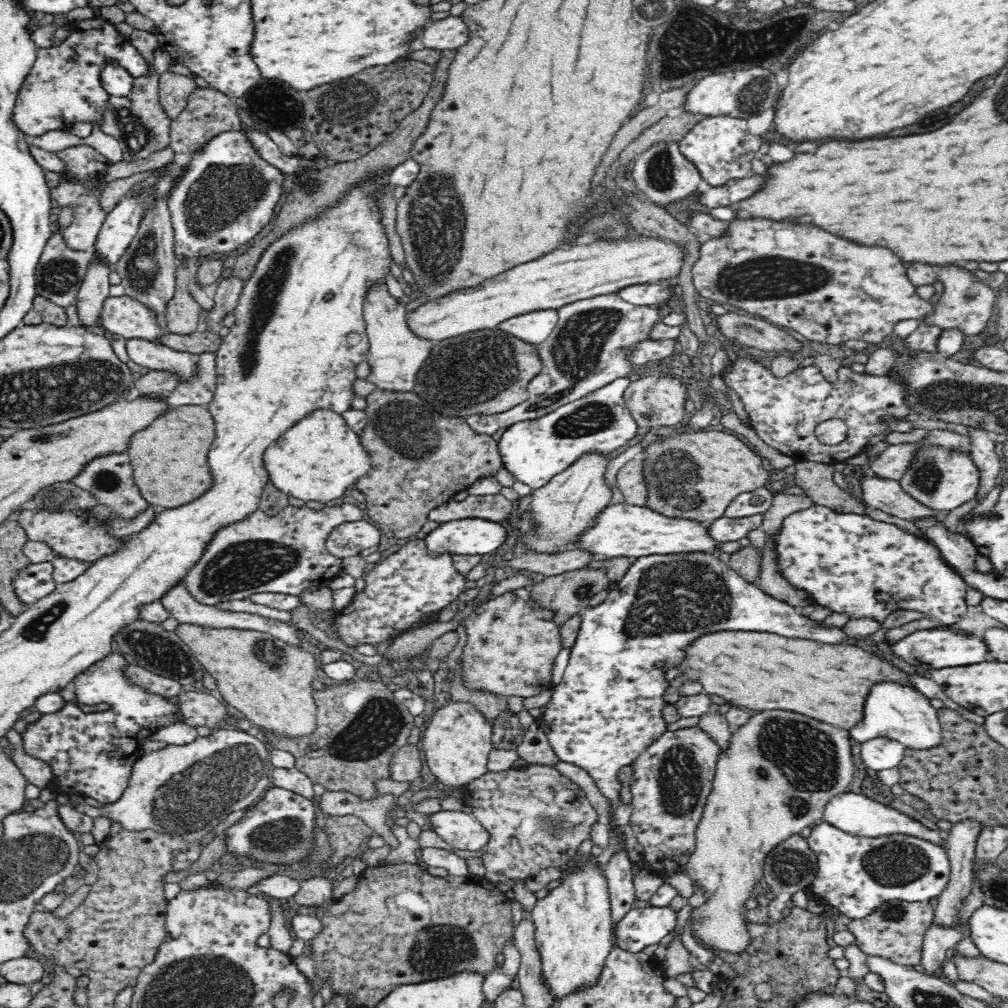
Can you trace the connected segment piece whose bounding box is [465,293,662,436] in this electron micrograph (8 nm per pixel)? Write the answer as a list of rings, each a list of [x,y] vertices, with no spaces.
[[[616,293],[577,300],[556,309],[557,326],[549,339],[539,344],[537,352],[543,364],[543,372],[551,376],[548,390],[544,395],[528,395],[528,400],[500,414],[466,417],[465,421],[477,434],[492,436],[516,422],[535,419],[563,404],[582,398],[611,380],[627,377],[632,364],[625,359],[624,353],[635,342],[648,339],[650,328],[660,324],[662,316],[659,307],[636,306],[622,300]]]

